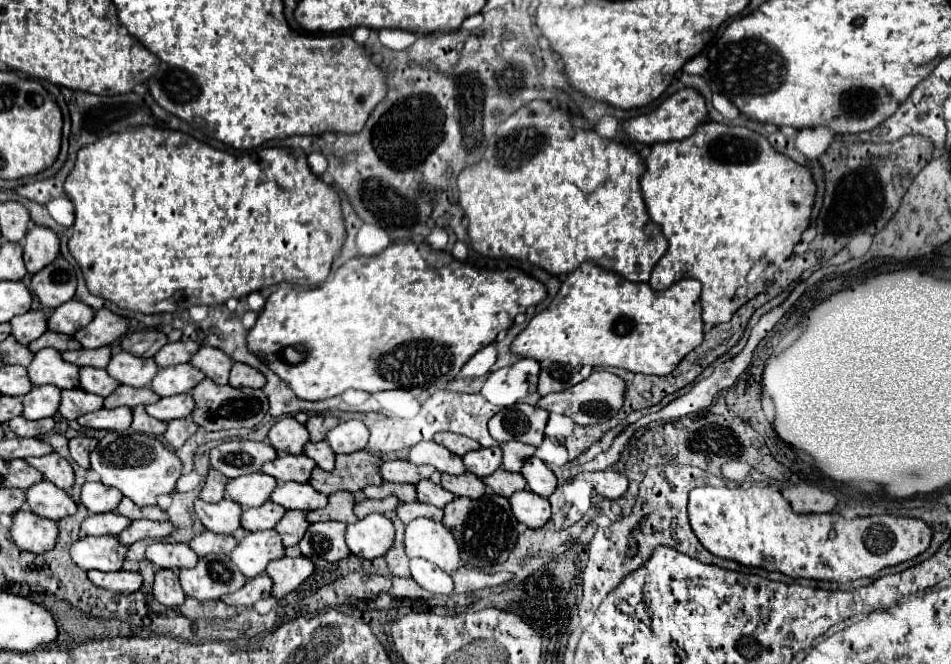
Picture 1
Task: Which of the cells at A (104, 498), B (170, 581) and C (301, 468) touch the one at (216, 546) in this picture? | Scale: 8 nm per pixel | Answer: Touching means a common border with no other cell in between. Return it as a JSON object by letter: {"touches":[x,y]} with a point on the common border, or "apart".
{"A":"apart","B":"apart","C":"apart"}

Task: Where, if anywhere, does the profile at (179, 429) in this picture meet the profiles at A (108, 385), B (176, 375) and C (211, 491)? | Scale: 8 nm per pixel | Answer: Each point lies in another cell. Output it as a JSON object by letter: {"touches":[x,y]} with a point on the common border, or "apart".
{"A":"apart","B":"apart","C":"apart"}

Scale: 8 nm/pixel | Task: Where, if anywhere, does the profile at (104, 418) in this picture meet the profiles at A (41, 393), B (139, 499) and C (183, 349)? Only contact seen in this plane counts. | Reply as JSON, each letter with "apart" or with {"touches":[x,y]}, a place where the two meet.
{"A":"apart","B":{"touches":[118,431]},"C":"apart"}

